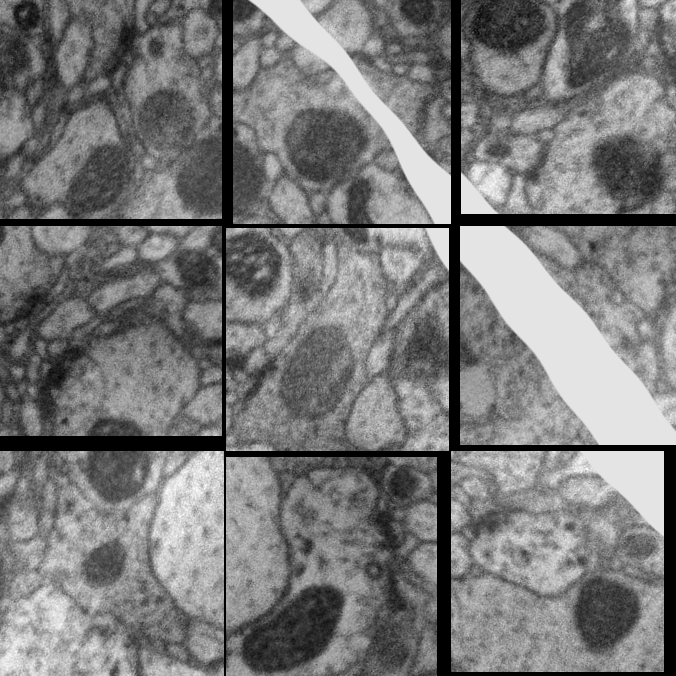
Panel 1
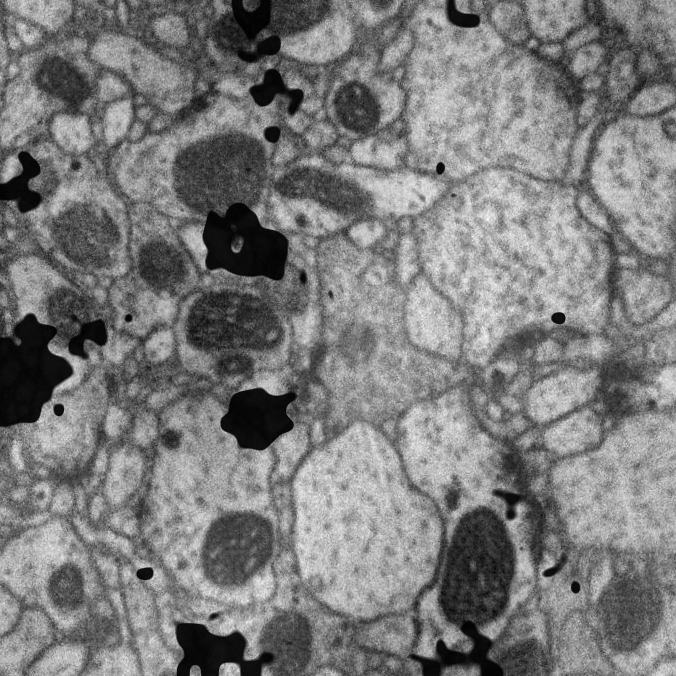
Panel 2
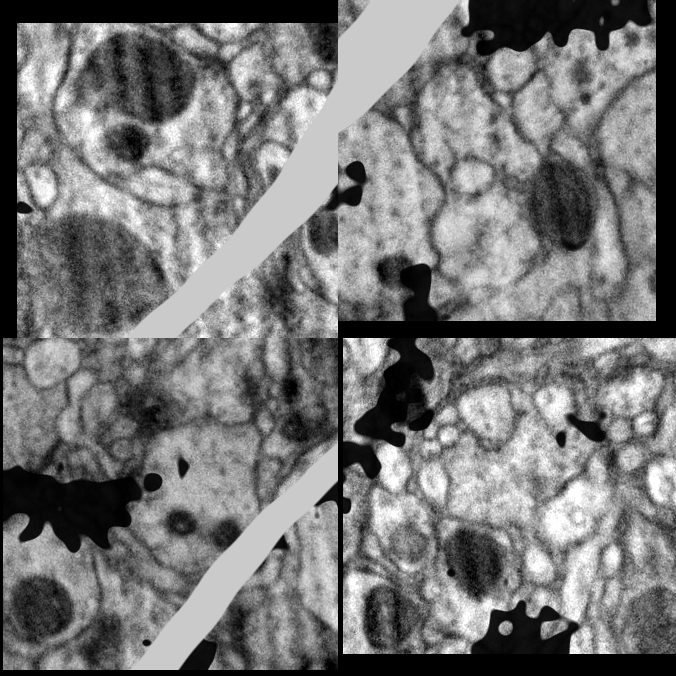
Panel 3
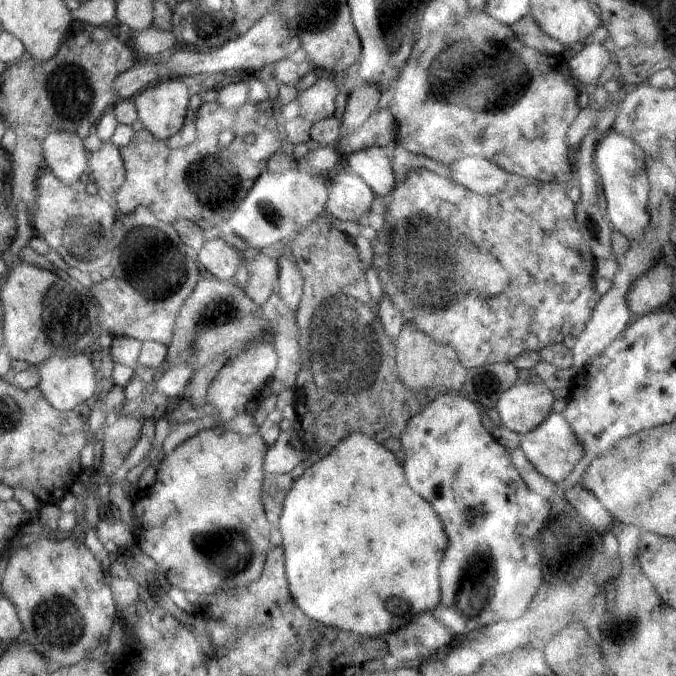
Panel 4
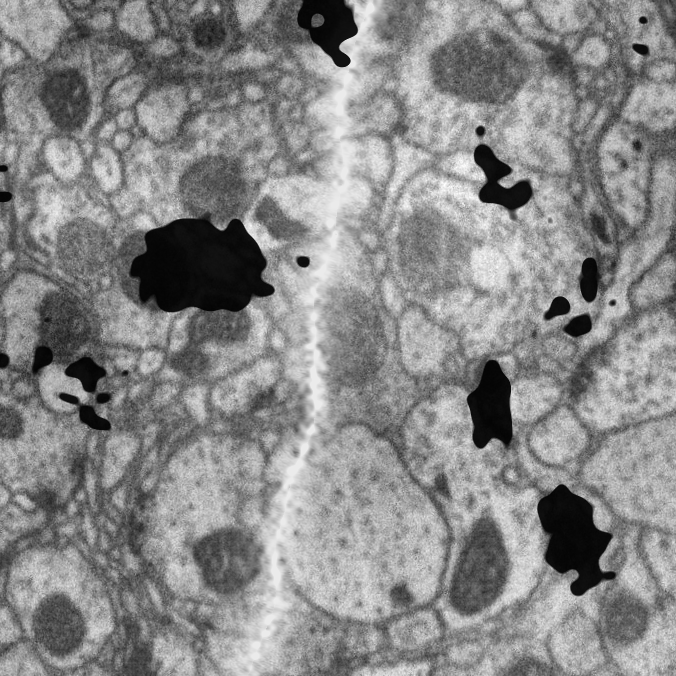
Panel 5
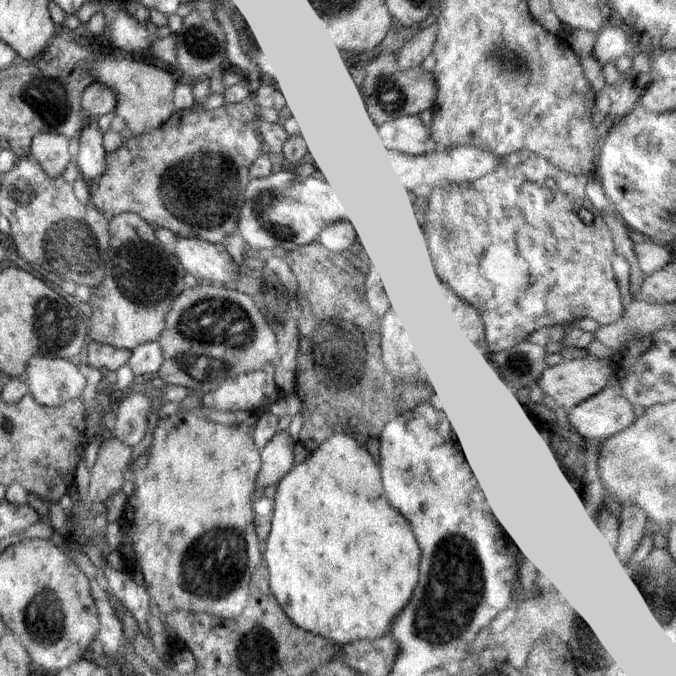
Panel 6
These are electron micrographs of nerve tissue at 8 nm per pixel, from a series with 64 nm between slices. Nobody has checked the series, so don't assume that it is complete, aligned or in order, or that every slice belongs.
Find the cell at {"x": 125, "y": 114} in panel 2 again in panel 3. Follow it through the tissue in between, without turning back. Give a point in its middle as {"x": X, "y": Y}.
{"x": 433, "y": 484}

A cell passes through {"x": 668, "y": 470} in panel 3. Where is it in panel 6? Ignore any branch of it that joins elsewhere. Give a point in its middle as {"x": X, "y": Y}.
{"x": 337, "y": 238}

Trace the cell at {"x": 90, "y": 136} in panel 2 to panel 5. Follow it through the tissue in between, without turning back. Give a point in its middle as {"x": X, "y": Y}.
{"x": 63, "y": 157}

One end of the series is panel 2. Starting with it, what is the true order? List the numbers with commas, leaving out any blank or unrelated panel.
2, 6, 1, 5, 4, 3

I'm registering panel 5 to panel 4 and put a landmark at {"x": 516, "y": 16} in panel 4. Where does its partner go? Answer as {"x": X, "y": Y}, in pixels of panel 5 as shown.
{"x": 518, "y": 8}

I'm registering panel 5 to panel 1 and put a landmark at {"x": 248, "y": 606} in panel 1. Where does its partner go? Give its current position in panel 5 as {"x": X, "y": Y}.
{"x": 428, "y": 567}

